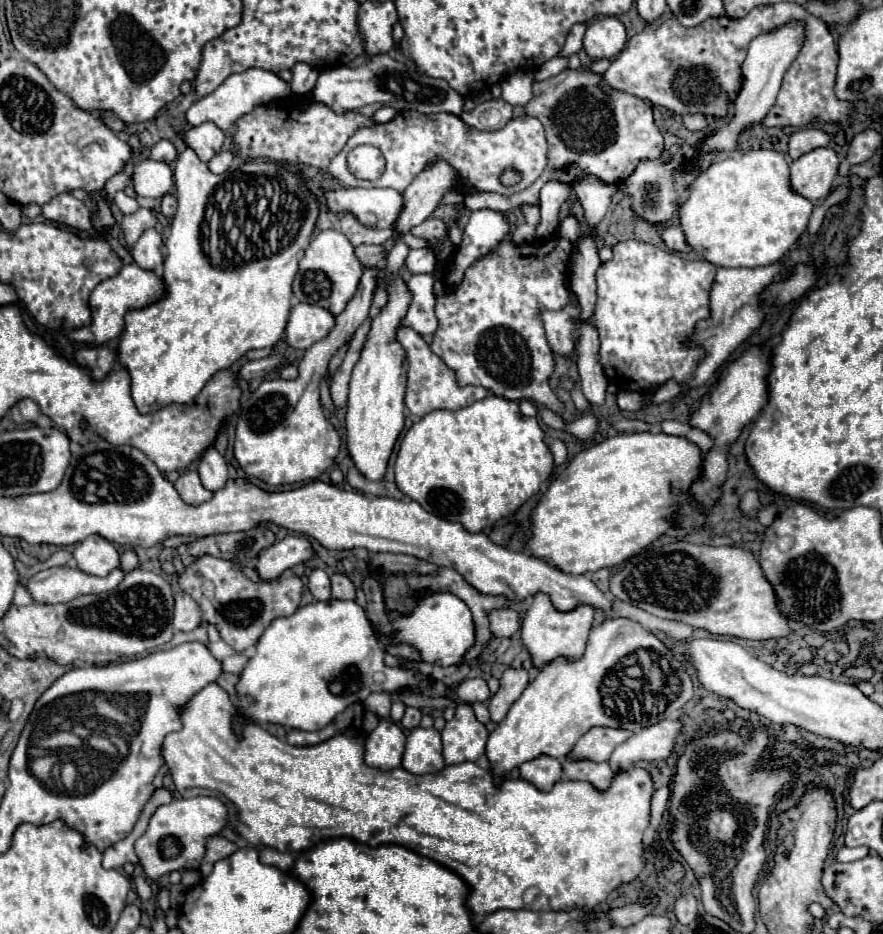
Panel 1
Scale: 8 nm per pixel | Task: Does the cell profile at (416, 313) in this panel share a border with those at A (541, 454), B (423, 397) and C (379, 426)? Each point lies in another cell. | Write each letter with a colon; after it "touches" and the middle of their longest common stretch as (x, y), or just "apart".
A: apart
B: touches (413, 330)
C: touches (409, 303)

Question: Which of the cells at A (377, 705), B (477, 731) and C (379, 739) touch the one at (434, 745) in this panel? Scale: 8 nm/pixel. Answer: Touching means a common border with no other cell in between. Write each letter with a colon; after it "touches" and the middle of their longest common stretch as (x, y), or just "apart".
A: apart
B: touches (442, 750)
C: touches (404, 748)

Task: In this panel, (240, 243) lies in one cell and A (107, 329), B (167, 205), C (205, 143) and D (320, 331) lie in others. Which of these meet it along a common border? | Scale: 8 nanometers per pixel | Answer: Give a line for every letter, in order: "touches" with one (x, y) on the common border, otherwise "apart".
A: touches (144, 306)
B: touches (176, 206)
C: touches (197, 155)
D: touches (288, 317)

